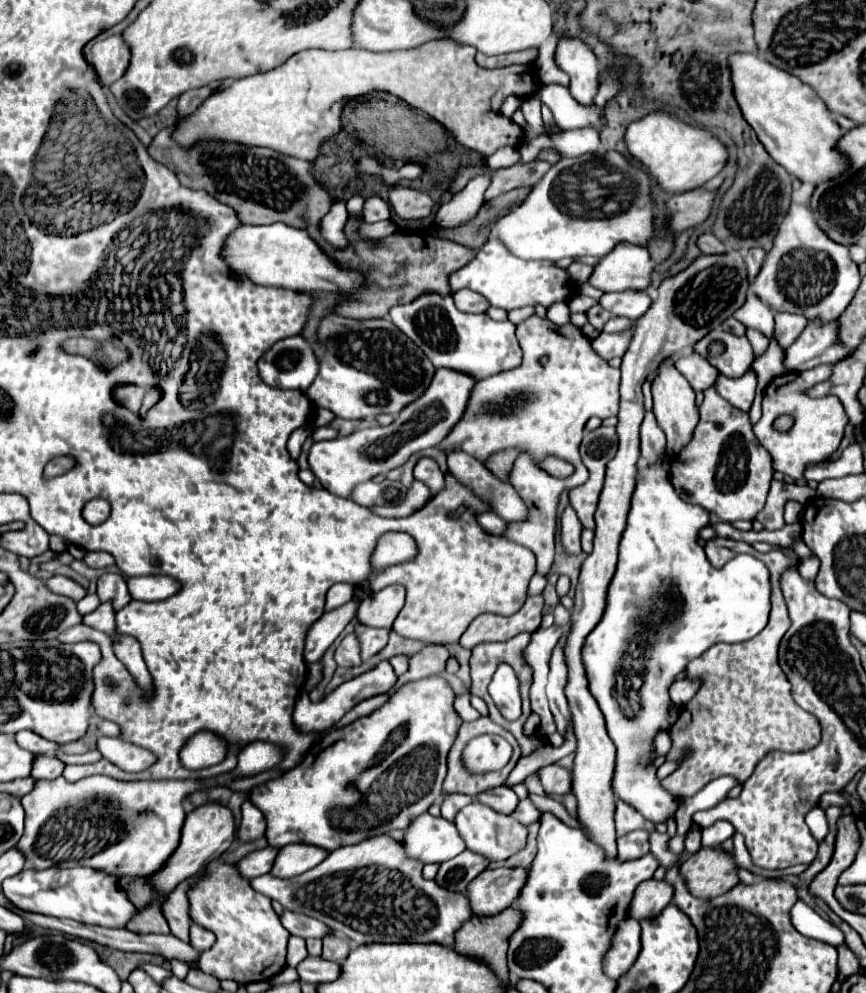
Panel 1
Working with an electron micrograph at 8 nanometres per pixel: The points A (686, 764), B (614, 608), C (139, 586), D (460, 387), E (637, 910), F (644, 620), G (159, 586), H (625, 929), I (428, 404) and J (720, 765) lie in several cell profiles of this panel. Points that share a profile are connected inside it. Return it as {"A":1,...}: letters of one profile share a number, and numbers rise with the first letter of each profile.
{"A":1,"B":2,"C":3,"D":4,"E":5,"F":2,"G":3,"H":6,"I":4,"J":1}

